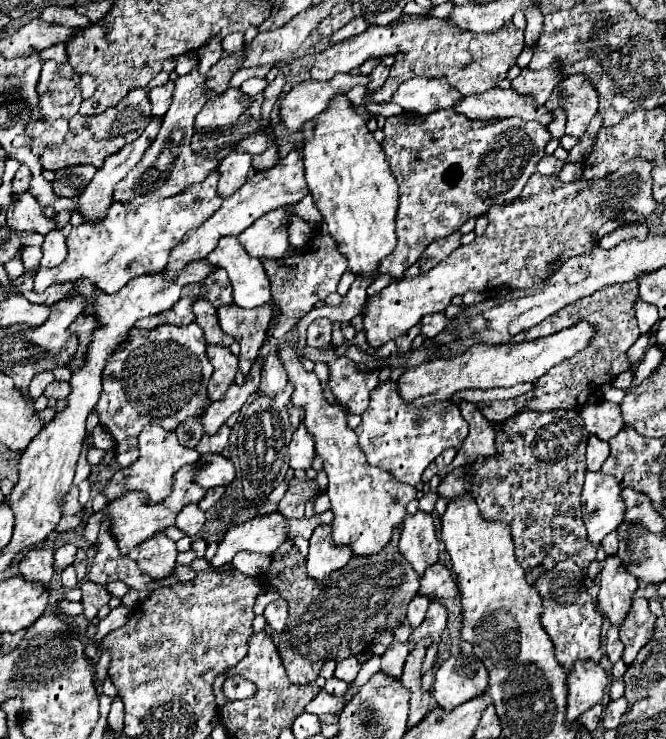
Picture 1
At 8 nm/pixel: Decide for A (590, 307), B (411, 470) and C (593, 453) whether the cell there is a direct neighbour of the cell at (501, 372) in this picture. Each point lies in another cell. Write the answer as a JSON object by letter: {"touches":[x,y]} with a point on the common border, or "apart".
{"A":{"touches":[560,330]},"B":{"touches":[417,404]},"C":"apart"}

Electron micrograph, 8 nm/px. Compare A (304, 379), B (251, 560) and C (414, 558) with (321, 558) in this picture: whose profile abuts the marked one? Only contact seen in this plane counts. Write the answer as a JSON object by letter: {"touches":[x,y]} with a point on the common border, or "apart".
{"A":{"touches":[339,543]},"B":"apart","C":"apart"}

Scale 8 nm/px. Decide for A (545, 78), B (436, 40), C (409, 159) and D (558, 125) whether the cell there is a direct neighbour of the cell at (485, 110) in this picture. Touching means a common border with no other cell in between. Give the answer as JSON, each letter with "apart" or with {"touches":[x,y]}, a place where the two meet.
{"A":{"touches":[526,96]},"B":{"touches":[480,92]},"C":{"touches":[499,116]},"D":{"touches":[551,117]}}

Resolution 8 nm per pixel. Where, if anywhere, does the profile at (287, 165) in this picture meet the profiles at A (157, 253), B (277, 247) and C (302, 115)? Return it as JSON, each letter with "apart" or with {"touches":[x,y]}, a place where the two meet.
{"A":{"touches":[190,229]},"B":{"touches":[249,226]},"C":"apart"}

